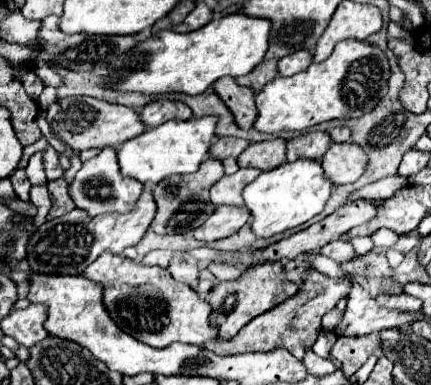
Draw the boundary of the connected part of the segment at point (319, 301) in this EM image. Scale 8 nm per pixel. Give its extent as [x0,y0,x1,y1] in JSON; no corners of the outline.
[203,270,353,360]

